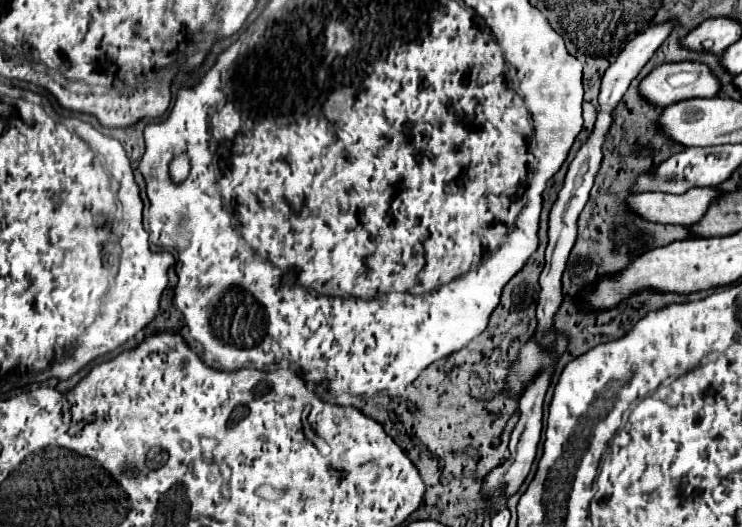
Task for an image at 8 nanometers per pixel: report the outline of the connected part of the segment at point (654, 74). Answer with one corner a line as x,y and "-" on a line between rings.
689,61
659,65
639,85
639,95
653,107
667,107
677,101
685,101
693,97
715,97
717,91
719,91
719,83
711,75
709,67
703,63
689,63

